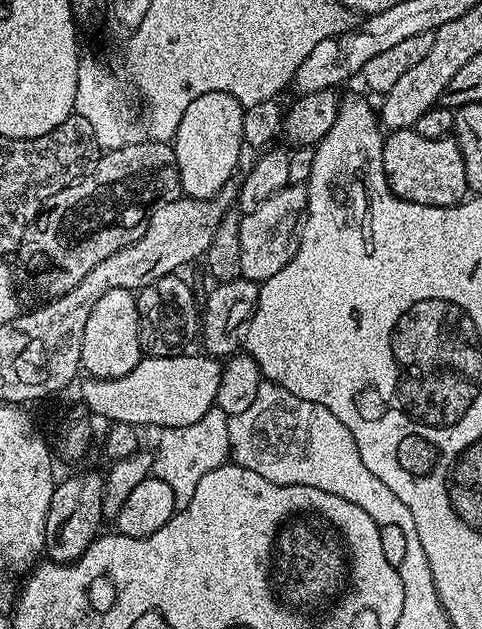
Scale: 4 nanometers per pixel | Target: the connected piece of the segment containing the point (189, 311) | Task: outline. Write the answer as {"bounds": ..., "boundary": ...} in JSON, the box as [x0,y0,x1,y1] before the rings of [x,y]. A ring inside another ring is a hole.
{"bounds":[135,274,198,356],"boundary":[[[173,274],[150,282],[150,286],[135,293],[138,320],[140,322],[140,342],[143,351],[150,356],[174,356],[198,336],[198,300],[192,288],[183,280],[183,275]]]}

